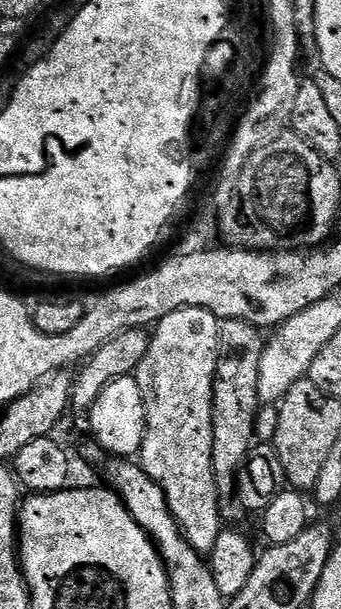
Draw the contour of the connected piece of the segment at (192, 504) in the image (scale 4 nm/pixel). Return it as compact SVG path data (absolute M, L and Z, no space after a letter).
M189 306L172 312L153 327L148 352L144 352L144 360L140 360L136 371L146 413L146 431L140 451L140 465L144 472L148 472L148 476L152 476L152 480L156 480L156 484L160 484L172 516L184 532L188 544L192 544L192 548L196 548L203 556L209 555L214 549L216 540L224 528L212 468L212 400L221 330L222 322L211 310Z

